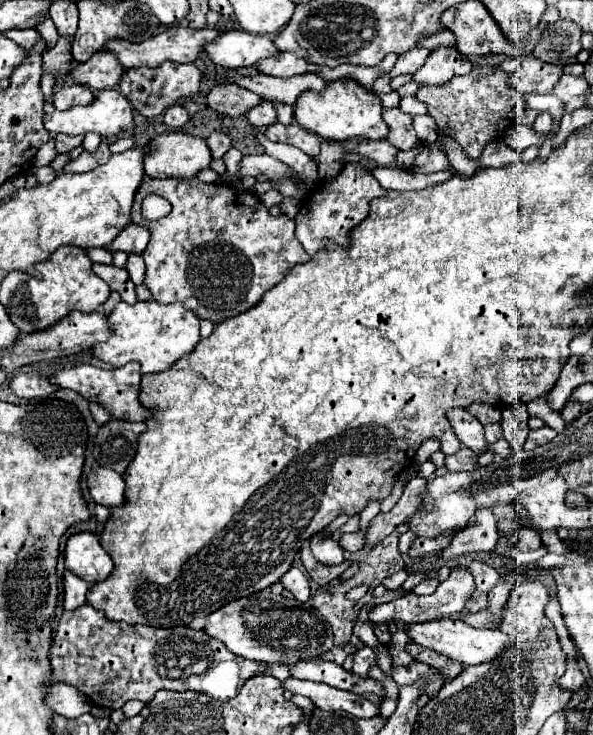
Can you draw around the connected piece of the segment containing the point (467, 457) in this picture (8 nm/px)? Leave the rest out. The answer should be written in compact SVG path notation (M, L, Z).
M462 447L454 455L446 455L446 469L448 471L472 471L476 469L476 459L474 453L466 447Z

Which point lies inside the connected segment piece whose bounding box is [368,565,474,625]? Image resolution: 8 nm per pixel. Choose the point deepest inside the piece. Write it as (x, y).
(451, 596)

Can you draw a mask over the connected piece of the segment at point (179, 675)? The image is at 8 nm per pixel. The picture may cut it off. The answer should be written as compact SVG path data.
M80 605L80 609L64 611L60 617L58 629L54 633L54 643L50 649L50 661L54 667L54 681L68 683L82 691L94 705L118 709L130 699L150 701L156 691L198 691L206 693L218 701L228 701L236 697L238 689L246 679L256 675L256 671L264 671L266 663L256 663L244 657L230 653L220 641L208 637L204 631L192 631L188 627L172 627L158 629L148 625L130 625L124 621L110 621L102 611L96 611L92 605Z

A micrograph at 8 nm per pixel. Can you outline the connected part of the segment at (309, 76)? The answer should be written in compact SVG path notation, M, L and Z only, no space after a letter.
M228 71L226 77L230 83L246 87L246 89L258 93L260 97L264 97L268 101L290 103L290 105L296 103L300 93L322 91L328 85L328 81L324 77L320 77L318 73L304 73L304 75L282 79L282 77L270 77L264 73L258 73L254 77L240 77L234 71Z

